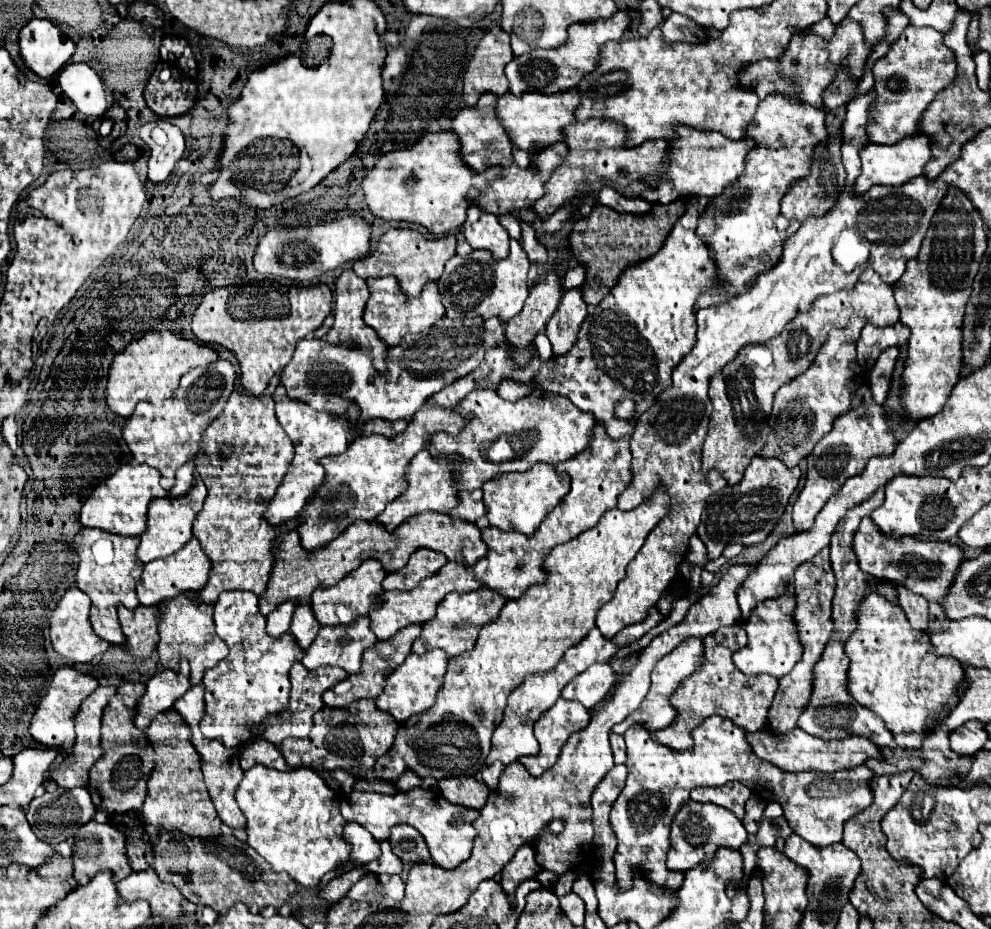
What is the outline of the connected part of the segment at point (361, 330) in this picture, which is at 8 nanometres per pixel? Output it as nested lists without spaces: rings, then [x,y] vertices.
[[[346,270],[338,276],[336,280],[335,304],[334,304],[334,326],[332,330],[328,332],[326,340],[332,342],[332,344],[340,344],[340,342],[348,342],[352,348],[358,348],[362,350],[364,354],[368,354],[372,360],[374,360],[374,368],[382,374],[386,370],[386,354],[388,354],[388,346],[382,342],[382,338],[364,324],[362,320],[362,312],[366,308],[366,302],[368,302],[368,288],[366,288],[366,282],[364,278],[356,276],[352,270]]]

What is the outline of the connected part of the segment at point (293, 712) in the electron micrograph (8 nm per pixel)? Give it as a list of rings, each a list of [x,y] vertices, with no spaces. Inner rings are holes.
[[[300,662],[292,666],[290,670],[290,682],[292,682],[292,694],[290,694],[290,704],[284,714],[278,714],[278,718],[284,722],[291,721],[292,716],[298,716],[302,720],[297,734],[292,736],[297,738],[307,737],[314,725],[313,716],[324,708],[322,694],[348,678],[348,672],[336,668],[336,666],[322,666],[316,670],[304,668]]]

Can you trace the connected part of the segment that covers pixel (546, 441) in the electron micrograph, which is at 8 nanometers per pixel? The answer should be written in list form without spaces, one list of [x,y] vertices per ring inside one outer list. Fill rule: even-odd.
[[[474,390],[458,406],[460,414],[472,412],[474,420],[470,420],[458,436],[436,434],[426,446],[434,456],[458,452],[464,458],[464,470],[458,478],[458,490],[482,488],[486,480],[494,478],[500,472],[524,472],[536,462],[548,462],[556,466],[572,458],[572,454],[578,454],[580,450],[586,450],[590,446],[592,430],[596,424],[592,412],[578,410],[578,406],[574,406],[574,402],[568,402],[568,398],[564,396],[540,390],[534,390],[532,394],[516,402],[506,402],[492,390]],[[500,436],[506,436],[512,444],[514,458],[506,462],[492,462],[488,460],[488,448]]]

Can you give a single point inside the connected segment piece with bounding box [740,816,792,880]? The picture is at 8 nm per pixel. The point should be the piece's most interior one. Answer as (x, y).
(770, 830)

